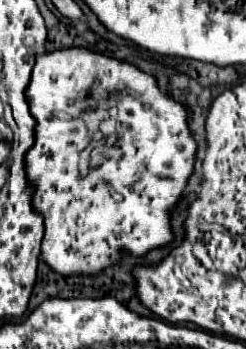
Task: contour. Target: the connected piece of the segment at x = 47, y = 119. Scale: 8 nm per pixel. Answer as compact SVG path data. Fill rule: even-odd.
M83 47L37 55L33 77L27 87L27 101L37 124L35 143L25 153L25 171L29 185L35 187L31 197L33 209L45 223L41 259L57 275L77 277L101 273L111 263L119 263L125 253L145 257L149 251L167 245L173 237L171 213L187 193L199 149L189 127L189 109L185 109L181 101L173 101L173 97L161 93L153 75ZM111 107L117 109L117 131L107 141L111 145L99 149L99 163L91 161L87 175L83 175L79 169L81 151L97 137L99 123L109 115Z

